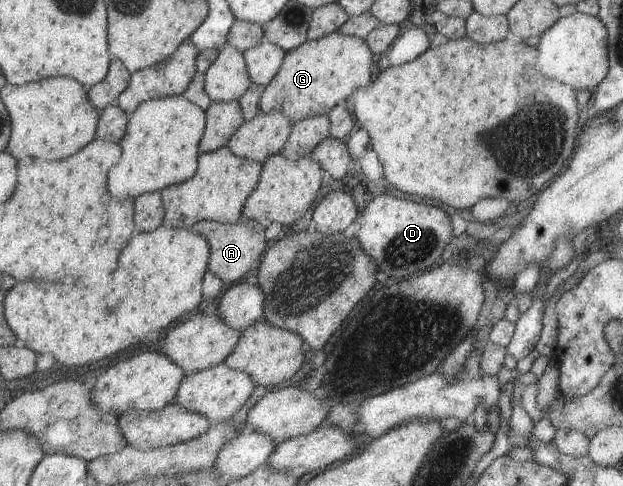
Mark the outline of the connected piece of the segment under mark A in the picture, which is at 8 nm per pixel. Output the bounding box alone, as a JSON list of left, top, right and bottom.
[191,220,268,283]

